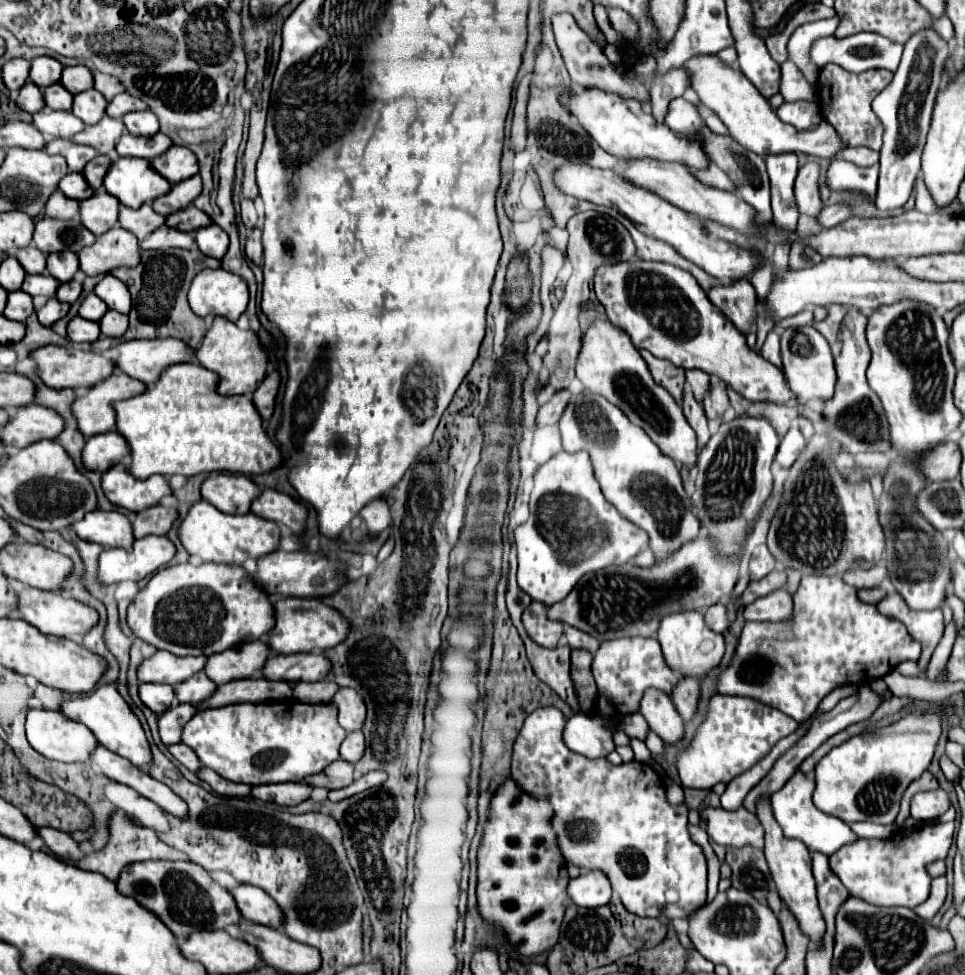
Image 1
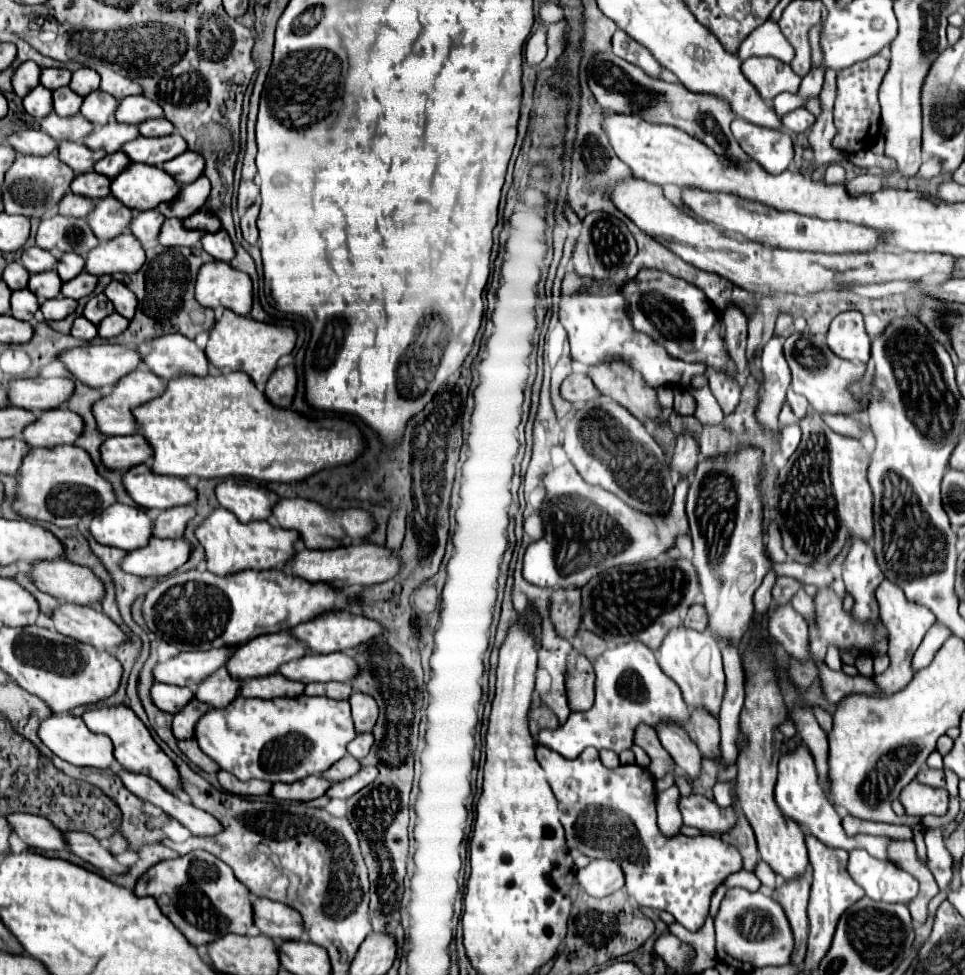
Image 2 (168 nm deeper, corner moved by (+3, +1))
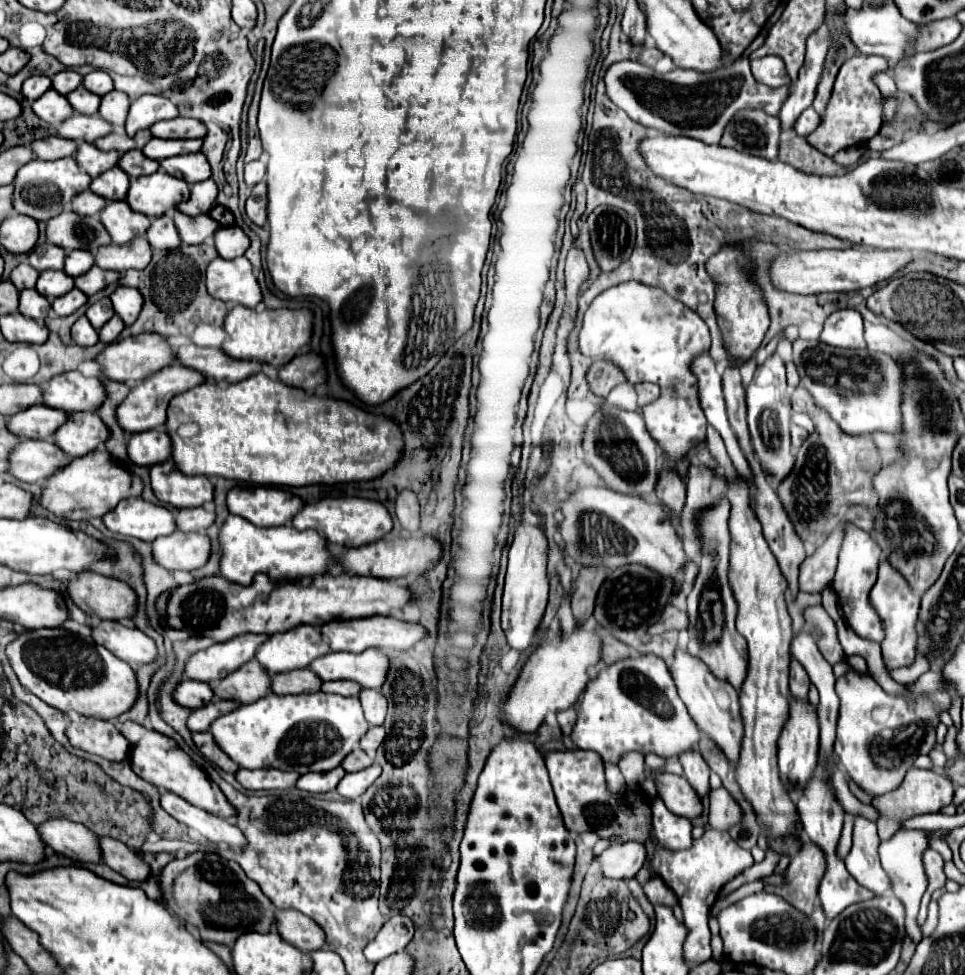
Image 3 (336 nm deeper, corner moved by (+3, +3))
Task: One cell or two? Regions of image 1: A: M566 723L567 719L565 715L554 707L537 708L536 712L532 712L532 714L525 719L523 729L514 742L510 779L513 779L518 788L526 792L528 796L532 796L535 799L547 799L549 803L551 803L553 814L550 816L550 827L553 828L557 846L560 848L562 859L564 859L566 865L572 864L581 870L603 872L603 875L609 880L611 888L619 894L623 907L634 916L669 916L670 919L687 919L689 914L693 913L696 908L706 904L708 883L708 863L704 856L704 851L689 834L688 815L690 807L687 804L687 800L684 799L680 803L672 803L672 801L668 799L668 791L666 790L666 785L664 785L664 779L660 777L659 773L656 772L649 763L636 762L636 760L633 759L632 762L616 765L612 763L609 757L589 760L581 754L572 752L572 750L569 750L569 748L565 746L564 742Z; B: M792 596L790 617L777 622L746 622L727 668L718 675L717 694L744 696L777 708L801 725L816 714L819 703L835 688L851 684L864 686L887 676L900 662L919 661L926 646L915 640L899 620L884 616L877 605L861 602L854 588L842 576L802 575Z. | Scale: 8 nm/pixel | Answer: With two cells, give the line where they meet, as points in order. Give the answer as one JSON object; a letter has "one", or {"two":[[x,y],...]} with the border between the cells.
{"A":"one","B":"one"}

